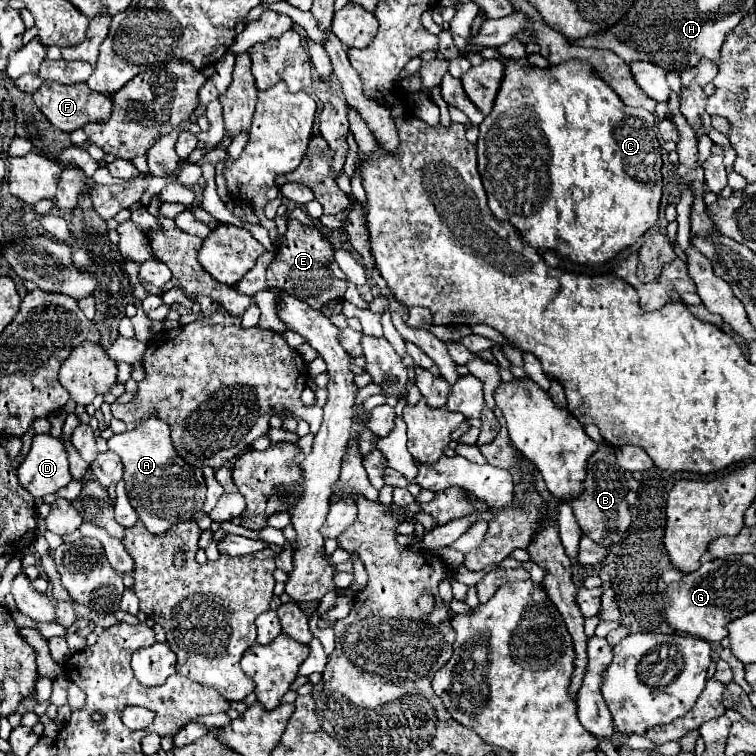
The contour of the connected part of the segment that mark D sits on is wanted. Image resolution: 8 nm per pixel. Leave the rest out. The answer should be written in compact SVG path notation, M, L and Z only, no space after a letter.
M36 434L28 456L18 466L18 480L36 498L68 486L72 476L64 442L50 434Z

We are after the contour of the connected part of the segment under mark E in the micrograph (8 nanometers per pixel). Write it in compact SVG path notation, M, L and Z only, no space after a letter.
M288 220L288 232L284 234L282 244L274 262L268 266L266 276L270 286L284 288L290 296L304 300L308 306L322 308L332 300L342 300L346 292L346 280L340 280L332 274L330 264L334 262L334 244L316 228L310 228L298 220Z

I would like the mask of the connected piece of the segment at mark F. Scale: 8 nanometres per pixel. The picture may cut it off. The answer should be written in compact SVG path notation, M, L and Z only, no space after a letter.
M42 82L42 86L32 96L40 112L60 130L72 132L76 128L82 128L86 122L100 122L110 116L112 110L112 98L108 94L94 94L84 82L78 82L74 86L62 86L60 82Z

